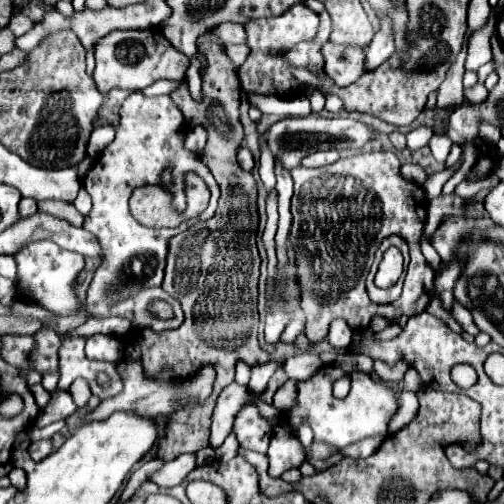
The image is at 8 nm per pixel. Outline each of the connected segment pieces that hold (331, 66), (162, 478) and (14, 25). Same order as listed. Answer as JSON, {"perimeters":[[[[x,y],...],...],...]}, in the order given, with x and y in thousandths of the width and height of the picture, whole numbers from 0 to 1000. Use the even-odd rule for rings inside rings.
{"perimeters":[[[[649,79],[641,87],[641,119],[645,119],[641,139],[665,159],[669,171],[692,171],[728,143],[720,91],[665,87]]],[[[367,901],[367,905],[355,905],[347,917],[327,917],[319,929],[312,929],[304,940],[312,940],[308,948],[300,944],[296,952],[300,956],[312,956],[315,964],[323,968],[335,968],[335,964],[351,964],[367,952],[367,944],[387,929],[387,905],[379,901]]],[[[38,28],[38,32],[30,32],[30,36],[22,40],[22,60],[30,60],[30,63],[26,63],[30,71],[46,71],[46,67],[54,67],[65,52],[69,52],[69,44],[65,44],[62,36],[46,32],[46,28]]]]}

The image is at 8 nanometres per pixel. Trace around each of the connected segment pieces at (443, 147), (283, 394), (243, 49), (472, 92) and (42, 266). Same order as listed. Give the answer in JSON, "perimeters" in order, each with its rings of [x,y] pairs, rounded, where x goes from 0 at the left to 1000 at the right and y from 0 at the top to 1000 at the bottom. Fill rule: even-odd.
{"perimeters":[[[[859,270],[851,278],[851,290],[855,290],[855,302],[859,310],[871,317],[871,321],[883,321],[891,302],[895,302],[895,278],[887,270]]],[[[569,754],[558,766],[558,774],[550,774],[550,782],[542,790],[542,802],[546,802],[546,810],[565,813],[581,802],[581,794],[585,794],[585,754]]],[[[446,87],[446,95],[450,95],[450,111],[454,111],[454,115],[458,115],[458,123],[466,127],[466,135],[474,135],[474,131],[486,123],[490,107],[498,103],[490,87],[478,87],[478,91],[458,91],[458,87]]],[[[942,167],[935,175],[919,179],[923,196],[937,206],[946,206],[946,202],[960,202],[962,194],[968,190],[968,179],[956,167]]],[[[81,476],[81,480],[62,480],[46,488],[38,500],[26,504],[34,520],[34,579],[42,599],[65,599],[101,615],[105,623],[119,627],[153,625],[165,615],[165,603],[157,599],[149,571],[153,571],[153,552],[169,536],[169,512],[133,500],[105,480]]]]}

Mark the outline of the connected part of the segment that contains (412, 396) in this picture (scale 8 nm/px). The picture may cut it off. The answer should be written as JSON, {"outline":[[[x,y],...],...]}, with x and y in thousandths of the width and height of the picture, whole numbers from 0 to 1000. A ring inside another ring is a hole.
{"outline":[[[800,774],[792,786],[792,802],[790,815],[772,837],[772,861],[792,855],[823,829],[831,812],[827,780]]]}

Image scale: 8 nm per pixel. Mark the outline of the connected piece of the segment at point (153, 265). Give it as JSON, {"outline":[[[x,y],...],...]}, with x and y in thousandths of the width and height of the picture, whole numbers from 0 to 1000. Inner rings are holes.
{"outline":[[[260,183],[240,214],[236,214],[236,250],[232,250],[232,270],[228,278],[204,298],[188,329],[177,337],[177,345],[165,357],[169,377],[185,393],[185,417],[169,433],[165,452],[188,464],[204,488],[204,524],[192,532],[188,552],[177,567],[173,591],[169,591],[169,611],[185,619],[192,631],[208,627],[248,627],[264,635],[264,647],[296,647],[300,655],[323,659],[351,651],[363,639],[363,615],[359,603],[339,591],[335,583],[319,579],[319,595],[343,607],[343,627],[339,631],[315,631],[312,623],[300,623],[292,611],[216,611],[248,591],[260,591],[276,583],[288,571],[319,571],[323,544],[327,544],[327,524],[331,524],[331,504],[335,504],[335,476],[359,460],[367,460],[379,444],[359,444],[355,452],[292,452],[280,448],[256,421],[256,393],[268,373],[276,369],[355,369],[355,373],[335,373],[343,389],[367,389],[363,381],[363,349],[367,341],[383,337],[387,345],[411,361],[411,373],[419,381],[419,397],[411,417],[399,425],[399,440],[415,437],[427,425],[431,413],[431,393],[435,393],[435,369],[411,329],[403,329],[395,306],[375,302],[363,282],[371,270],[371,242],[359,226],[359,218],[347,210],[347,202],[335,190],[288,190],[284,183]],[[327,337],[339,337],[343,365],[323,365],[319,349]],[[280,623],[284,635],[272,635]]]}

